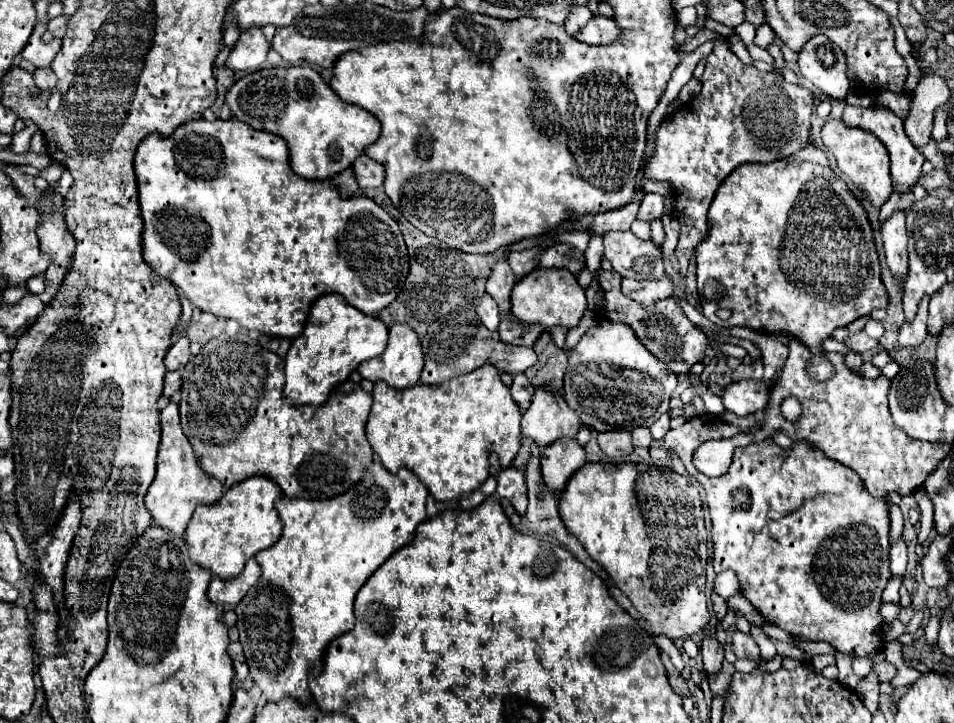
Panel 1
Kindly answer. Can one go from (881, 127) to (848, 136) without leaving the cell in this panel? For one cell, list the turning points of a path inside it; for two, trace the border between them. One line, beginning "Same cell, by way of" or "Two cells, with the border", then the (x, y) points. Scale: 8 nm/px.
Two cells, with the border (842, 118), (846, 125), (865, 129), (869, 134), (874, 134), (884, 143), (889, 153), (889, 174), (892, 178), (893, 190)

